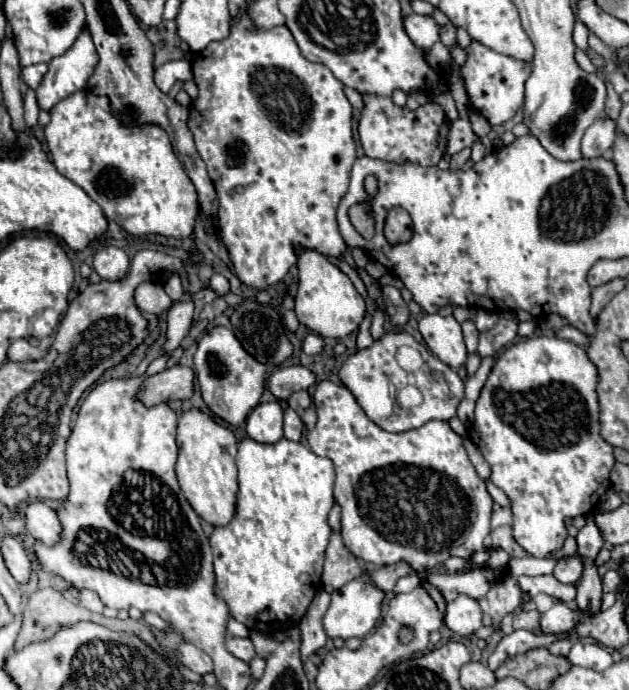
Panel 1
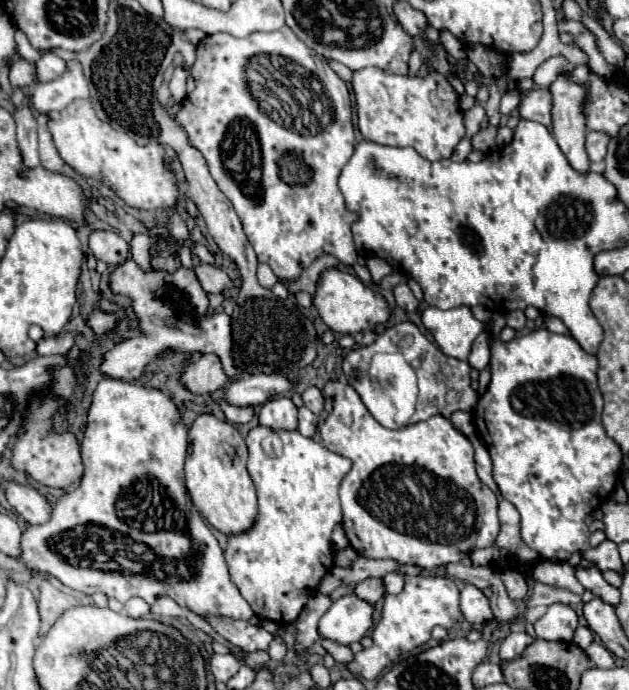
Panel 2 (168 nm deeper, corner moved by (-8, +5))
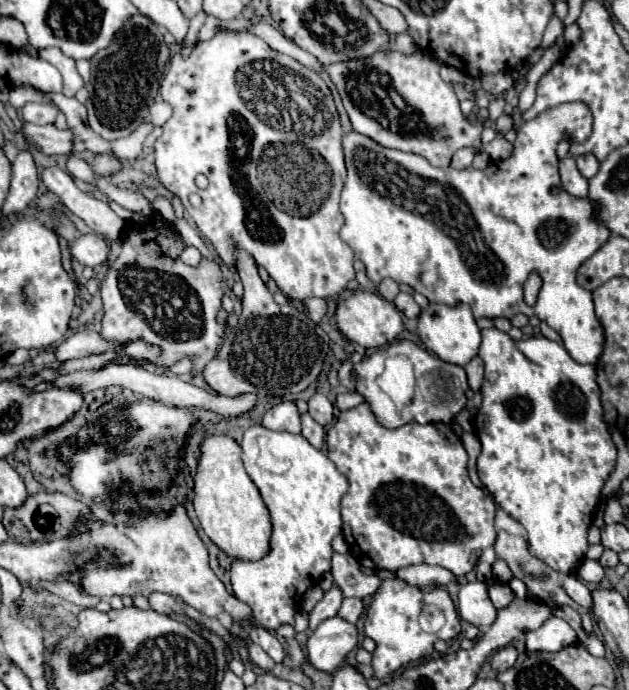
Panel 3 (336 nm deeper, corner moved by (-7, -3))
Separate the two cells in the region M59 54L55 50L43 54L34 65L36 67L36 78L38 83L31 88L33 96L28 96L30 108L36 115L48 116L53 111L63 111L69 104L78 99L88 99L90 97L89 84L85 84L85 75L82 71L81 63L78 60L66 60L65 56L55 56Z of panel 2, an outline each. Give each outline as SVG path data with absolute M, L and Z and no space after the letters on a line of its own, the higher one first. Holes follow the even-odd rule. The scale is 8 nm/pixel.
M55 50L48 51L43 54L34 65L36 67L36 78L38 83L50 82L52 80L60 79L61 75L64 75L68 69L68 60L65 56L55 56L59 54Z
M68 60L68 69L60 79L45 83L36 83L31 88L33 96L28 96L30 108L36 115L48 116L53 111L63 111L78 99L90 97L89 84L85 84L85 75L78 60Z

